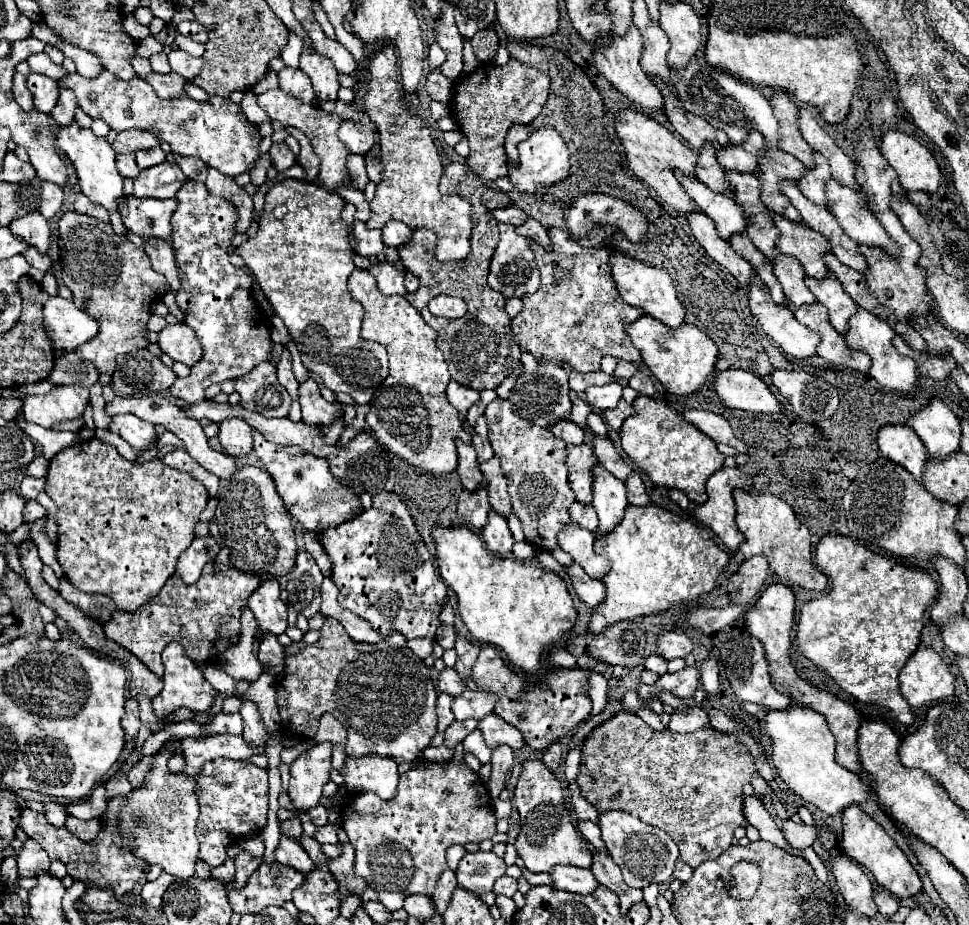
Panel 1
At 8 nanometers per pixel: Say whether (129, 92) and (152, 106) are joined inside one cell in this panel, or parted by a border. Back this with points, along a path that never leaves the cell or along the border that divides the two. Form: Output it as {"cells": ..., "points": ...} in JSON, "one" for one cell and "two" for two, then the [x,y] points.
{"cells":"one","points":[[138,96]]}

